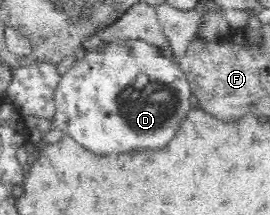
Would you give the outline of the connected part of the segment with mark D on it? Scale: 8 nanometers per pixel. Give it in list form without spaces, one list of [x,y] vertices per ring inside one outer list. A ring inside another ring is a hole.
[[[116,40],[76,60],[71,69],[62,74],[53,95],[54,125],[65,135],[75,139],[85,149],[102,156],[139,148],[158,148],[174,136],[180,119],[188,113],[190,86],[186,74],[173,58],[162,57],[152,44],[140,40]]]

